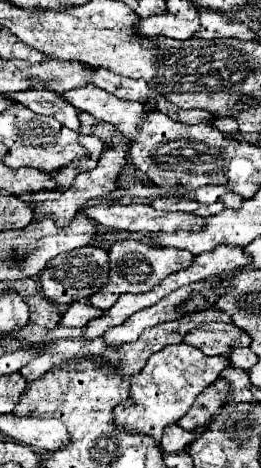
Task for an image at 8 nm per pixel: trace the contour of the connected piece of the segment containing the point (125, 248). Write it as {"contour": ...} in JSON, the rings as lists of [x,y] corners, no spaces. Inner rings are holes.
{"contour":[[[118,240],[108,248],[108,258],[110,258],[110,270],[108,270],[110,278],[108,278],[106,286],[102,286],[102,290],[92,294],[92,298],[90,298],[90,304],[100,310],[108,310],[126,292],[144,294],[144,292],[152,290],[166,276],[188,268],[192,264],[194,254],[190,254],[186,250],[152,246],[152,244],[138,242],[138,240]]]}

